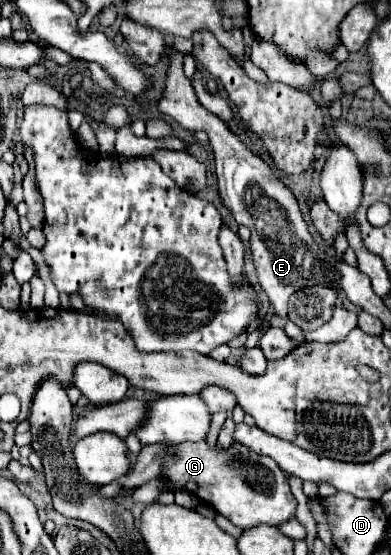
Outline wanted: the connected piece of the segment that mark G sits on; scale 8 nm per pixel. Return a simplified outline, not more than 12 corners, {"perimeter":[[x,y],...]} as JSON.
{"perimeter":[[238,442],[166,446],[162,476],[238,528],[296,512],[284,472]]}

